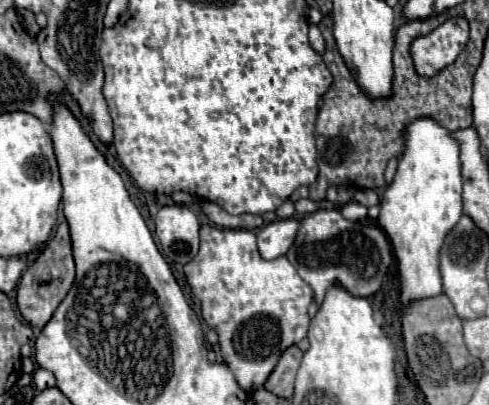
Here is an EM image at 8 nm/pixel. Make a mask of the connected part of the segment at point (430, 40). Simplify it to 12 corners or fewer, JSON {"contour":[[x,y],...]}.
{"contour":[[449,19],[411,43],[419,75],[451,65],[469,39],[467,19]]}

